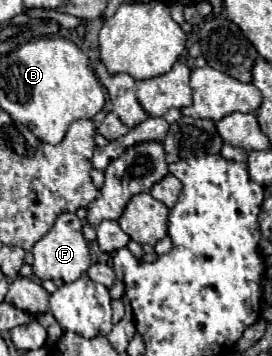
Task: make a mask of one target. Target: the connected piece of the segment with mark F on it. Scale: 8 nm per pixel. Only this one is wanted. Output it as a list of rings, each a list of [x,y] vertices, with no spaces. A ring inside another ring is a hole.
[[[60,214],[52,230],[42,240],[36,242],[32,254],[34,254],[32,270],[40,280],[62,280],[68,284],[78,280],[92,264],[88,242],[82,236],[82,222],[76,214]]]

